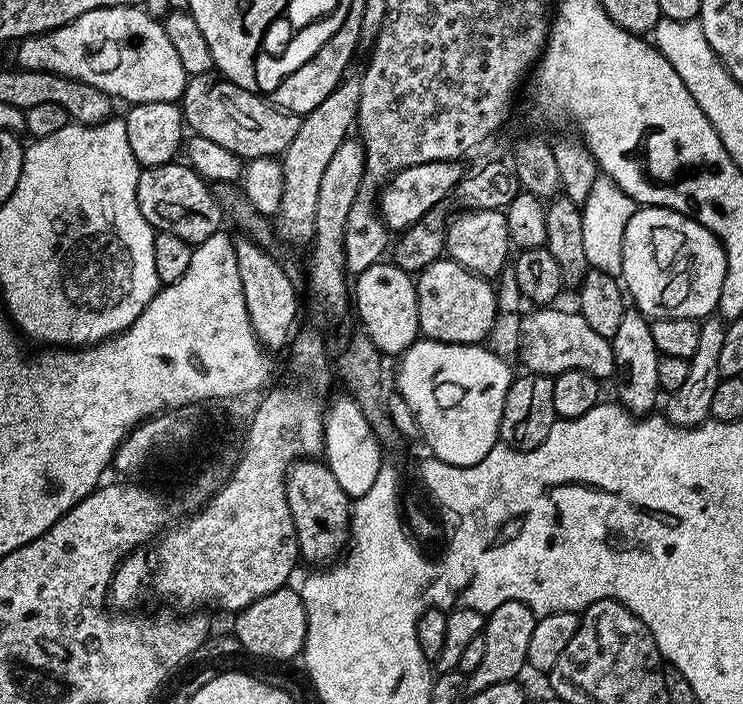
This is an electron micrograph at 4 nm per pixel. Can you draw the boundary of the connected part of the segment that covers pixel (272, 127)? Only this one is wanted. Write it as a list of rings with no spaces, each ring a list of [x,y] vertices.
[[[219,74],[191,77],[182,97],[182,111],[185,125],[195,135],[210,138],[210,142],[230,150],[230,154],[238,154],[245,161],[263,156],[279,157],[290,146],[290,142],[294,142],[294,134],[298,134],[301,121],[297,113],[285,112],[283,108],[269,104],[263,96],[255,96],[250,90],[242,90]]]

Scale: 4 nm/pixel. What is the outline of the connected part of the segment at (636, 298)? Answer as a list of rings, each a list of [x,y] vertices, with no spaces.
[[[637,207],[626,226],[626,238],[622,246],[623,287],[637,309],[652,320],[662,318],[690,318],[700,320],[717,311],[722,294],[722,282],[726,278],[726,254],[720,245],[719,238],[706,226],[690,216],[672,208]]]

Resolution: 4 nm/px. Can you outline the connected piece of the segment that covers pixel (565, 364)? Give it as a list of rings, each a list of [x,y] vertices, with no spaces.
[[[540,306],[528,310],[520,320],[520,360],[527,371],[540,376],[560,376],[566,370],[586,370],[604,382],[615,377],[616,359],[611,339],[596,333],[578,310],[567,312],[561,306]]]

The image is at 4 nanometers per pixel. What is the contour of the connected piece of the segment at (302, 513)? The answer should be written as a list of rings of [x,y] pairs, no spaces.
[[[305,458],[289,466],[284,476],[284,489],[290,514],[294,518],[301,557],[305,561],[308,559],[312,566],[324,566],[335,561],[345,551],[352,519],[350,497],[344,493],[342,486],[338,486],[338,478],[334,478],[327,463]]]

